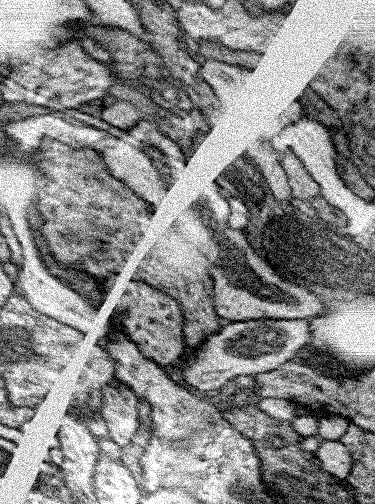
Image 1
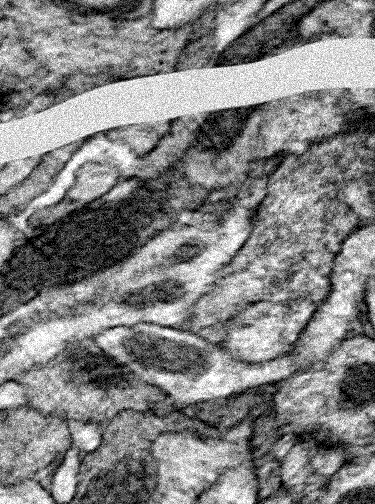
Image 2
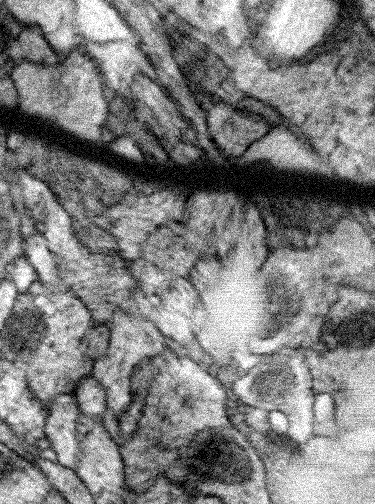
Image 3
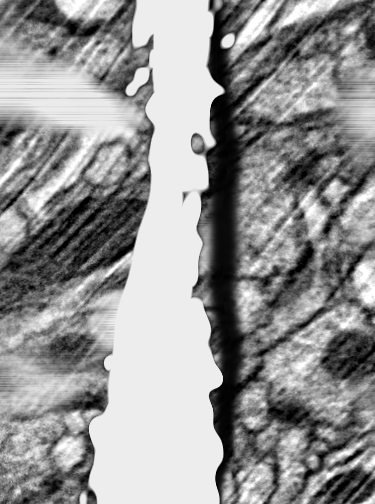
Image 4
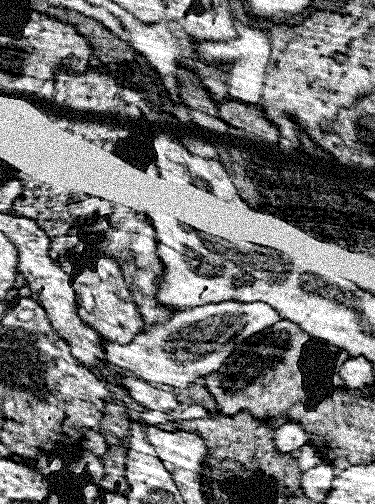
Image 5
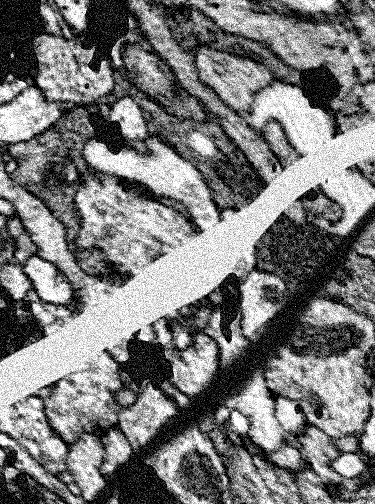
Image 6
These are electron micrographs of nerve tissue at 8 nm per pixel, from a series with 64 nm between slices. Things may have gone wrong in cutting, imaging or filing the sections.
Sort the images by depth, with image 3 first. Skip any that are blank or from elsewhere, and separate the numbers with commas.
3, 6, 1, 4, 2, 5

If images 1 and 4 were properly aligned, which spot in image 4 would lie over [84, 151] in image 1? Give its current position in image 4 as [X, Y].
[253, 165]

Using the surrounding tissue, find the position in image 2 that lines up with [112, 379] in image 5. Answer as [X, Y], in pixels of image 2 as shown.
[266, 397]

